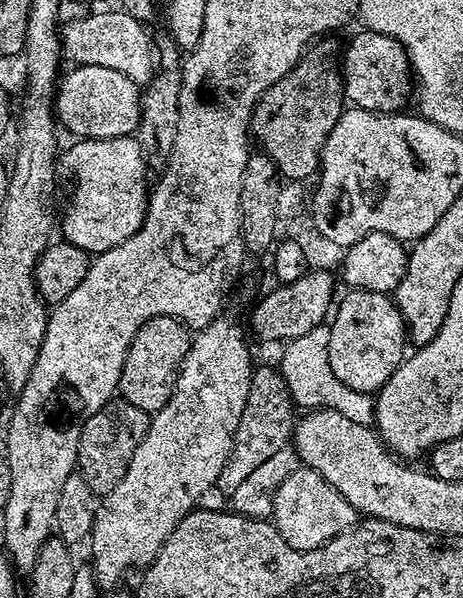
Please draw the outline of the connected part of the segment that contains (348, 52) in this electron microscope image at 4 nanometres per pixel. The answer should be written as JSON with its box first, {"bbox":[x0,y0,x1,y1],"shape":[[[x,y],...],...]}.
{"bbox":[343,31,415,113],"shape":[[[360,31],[349,41],[349,46],[343,49],[343,80],[345,96],[350,106],[378,113],[399,113],[415,93],[415,81],[411,76],[411,66],[407,51],[395,39],[382,33]]]}

